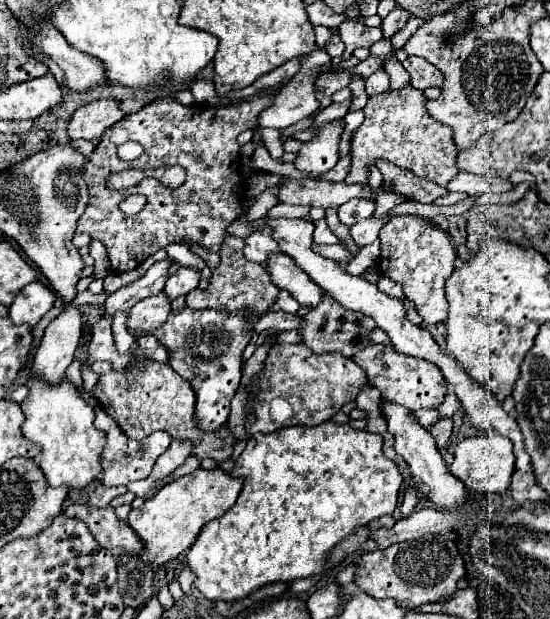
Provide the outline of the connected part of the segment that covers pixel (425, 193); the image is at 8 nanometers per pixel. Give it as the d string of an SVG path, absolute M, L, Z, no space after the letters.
M376 161L376 167L380 169L380 173L386 181L394 181L394 191L402 193L404 197L408 197L412 201L432 203L436 199L436 195L446 195L448 193L436 183L424 181L424 179L404 171L404 169L396 169L396 165L392 165L392 163Z

